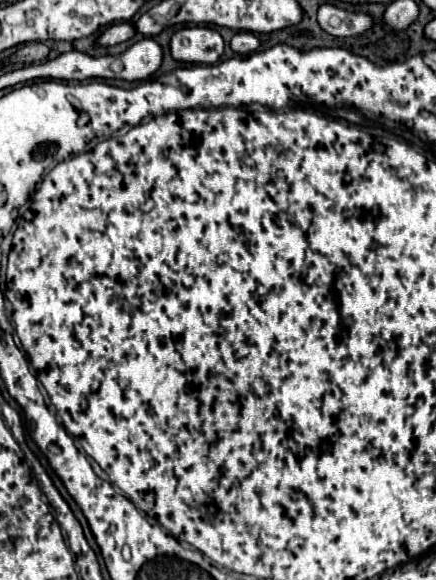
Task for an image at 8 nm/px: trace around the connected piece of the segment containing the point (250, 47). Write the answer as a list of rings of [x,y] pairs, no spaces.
[[[235,33],[231,39],[231,49],[241,55],[249,55],[259,47],[259,39],[253,33]]]

